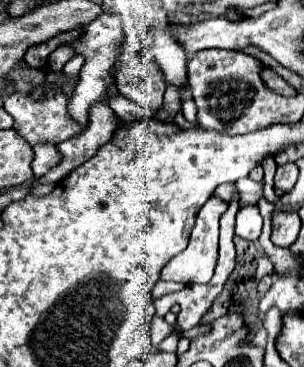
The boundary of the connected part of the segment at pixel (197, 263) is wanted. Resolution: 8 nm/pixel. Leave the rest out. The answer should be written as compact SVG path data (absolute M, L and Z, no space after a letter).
M209 198L205 202L205 206L199 210L197 214L197 224L195 230L191 232L189 238L189 246L177 254L163 270L161 270L161 280L173 280L173 282L181 282L181 284L205 284L209 282L209 278L215 272L217 266L217 256L219 256L219 220L223 216L223 212L227 210L227 202L219 200L219 198Z

